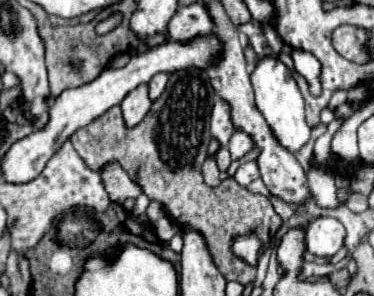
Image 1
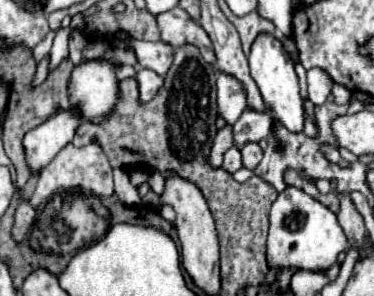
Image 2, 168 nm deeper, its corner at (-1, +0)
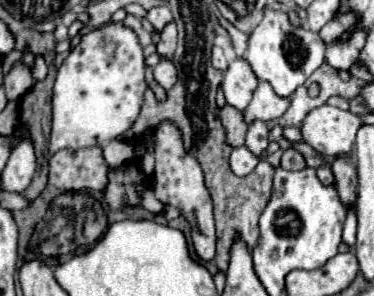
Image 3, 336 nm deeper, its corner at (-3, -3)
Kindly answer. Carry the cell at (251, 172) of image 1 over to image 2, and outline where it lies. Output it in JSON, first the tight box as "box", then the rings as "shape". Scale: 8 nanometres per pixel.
{"box":[241,143,263,169],"shape":[[[253,143],[253,145],[245,145],[245,149],[241,149],[241,155],[243,155],[243,165],[247,169],[255,169],[259,165],[259,161],[261,161],[263,151],[261,151],[261,147],[257,143]]]}

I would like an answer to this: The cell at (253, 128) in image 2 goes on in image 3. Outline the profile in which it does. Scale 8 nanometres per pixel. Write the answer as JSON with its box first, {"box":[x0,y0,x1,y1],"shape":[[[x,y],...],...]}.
{"box":[245,82,291,124],"shape":[[[259,82],[255,94],[253,94],[253,100],[251,104],[245,108],[245,116],[247,116],[247,122],[251,124],[253,120],[277,120],[285,114],[285,110],[289,108],[291,104],[291,98],[281,98],[273,92],[271,84],[267,82]]]}

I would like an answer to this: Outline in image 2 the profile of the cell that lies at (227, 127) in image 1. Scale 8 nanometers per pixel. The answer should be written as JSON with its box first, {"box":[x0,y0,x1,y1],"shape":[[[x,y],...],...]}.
{"box":[217,73,245,125],"shape":[[[225,73],[217,75],[217,107],[227,125],[233,125],[245,111],[245,91],[241,83],[233,81],[233,77],[225,77]]]}

